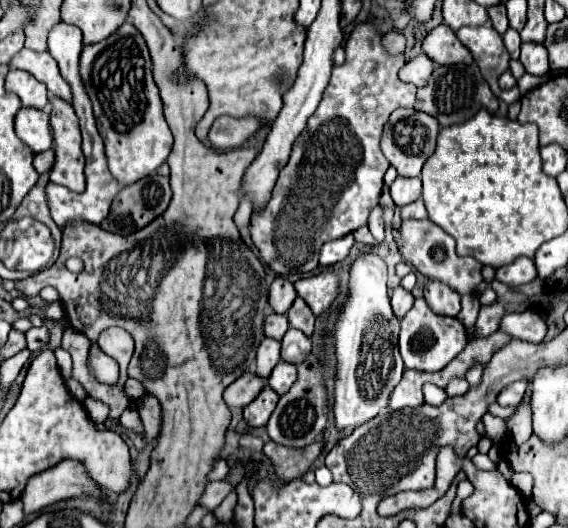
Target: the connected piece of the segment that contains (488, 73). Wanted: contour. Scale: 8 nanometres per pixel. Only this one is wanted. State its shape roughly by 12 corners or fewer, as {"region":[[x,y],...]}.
{"region":[[465,26],[457,38],[467,46],[495,96],[509,54],[491,26]]}

